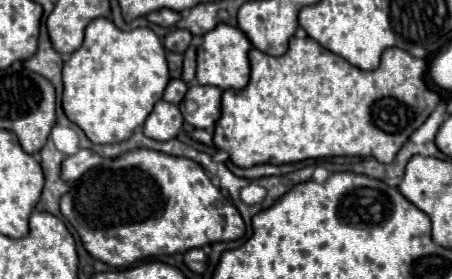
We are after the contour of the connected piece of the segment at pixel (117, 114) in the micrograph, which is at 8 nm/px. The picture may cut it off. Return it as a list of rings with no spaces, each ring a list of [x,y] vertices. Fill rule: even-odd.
[[[96,18],[86,28],[84,44],[70,56],[70,60],[66,60],[62,80],[64,80],[62,94],[64,114],[74,124],[78,124],[94,144],[124,142],[132,136],[134,128],[146,122],[148,114],[152,112],[152,106],[164,96],[164,90],[170,82],[166,50],[150,28],[136,28],[126,32],[116,28],[114,22],[108,18]]]

